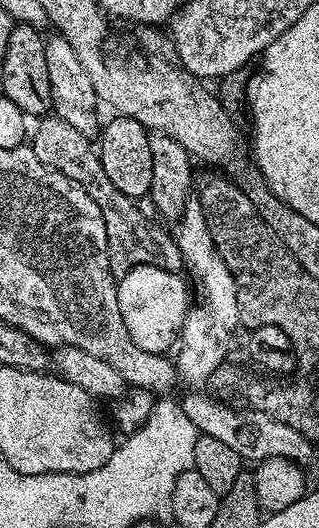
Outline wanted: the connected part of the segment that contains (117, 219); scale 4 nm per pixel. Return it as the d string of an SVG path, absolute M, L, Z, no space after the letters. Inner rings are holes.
M53 115L43 116L35 125L38 126L35 129L33 126L32 129L32 148L36 159L80 186L94 200L96 207L100 207L102 216L106 218L111 273L121 275L138 265L158 265L161 269L171 271L183 268L179 242L174 242L168 234L161 233L156 226L149 225L145 215L138 210L139 202L135 198L116 191L112 179L104 175L101 156L96 152L95 146L94 149L90 146L93 145L91 138L80 135L76 127Z

